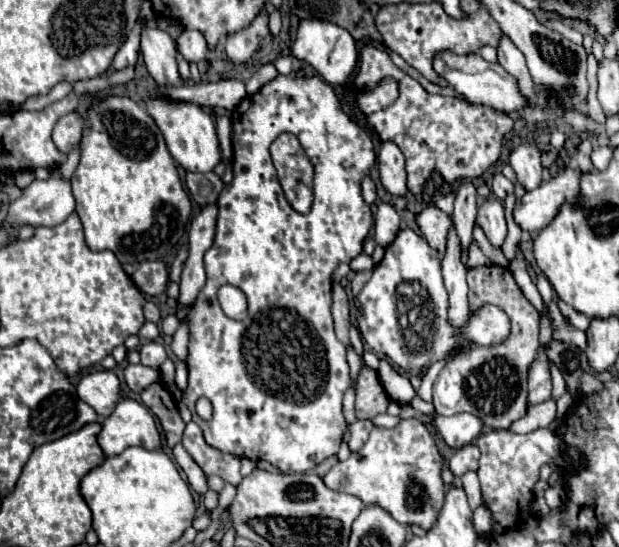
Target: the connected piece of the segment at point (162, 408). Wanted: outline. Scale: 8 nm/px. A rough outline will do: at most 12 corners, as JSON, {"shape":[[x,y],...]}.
{"shape":[[162,382],[142,390],[142,402],[158,416],[166,444],[182,440],[186,424]]}

